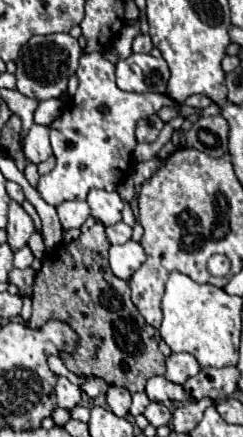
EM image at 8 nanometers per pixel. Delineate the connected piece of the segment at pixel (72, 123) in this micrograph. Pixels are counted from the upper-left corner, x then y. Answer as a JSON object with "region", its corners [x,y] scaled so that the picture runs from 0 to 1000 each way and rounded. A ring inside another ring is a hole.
{"region":[[[337,124],[313,160],[321,206],[255,261],[206,284],[206,327],[230,359],[230,384],[165,403],[156,439],[214,467],[247,471],[272,458],[354,458],[379,430],[477,439],[502,407],[543,380],[543,348],[560,339],[560,279],[650,261],[675,243],[724,243],[691,215],[535,215],[477,197],[469,146],[420,124]]]}

